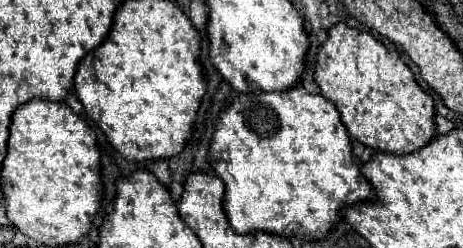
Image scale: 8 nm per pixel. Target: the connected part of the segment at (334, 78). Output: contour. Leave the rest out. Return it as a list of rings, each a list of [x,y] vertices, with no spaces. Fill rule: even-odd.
[[[336,24],[316,54],[316,84],[322,96],[332,100],[348,134],[368,148],[392,154],[408,154],[424,148],[436,136],[434,102],[414,80],[412,70],[396,50],[388,50],[368,32]]]

